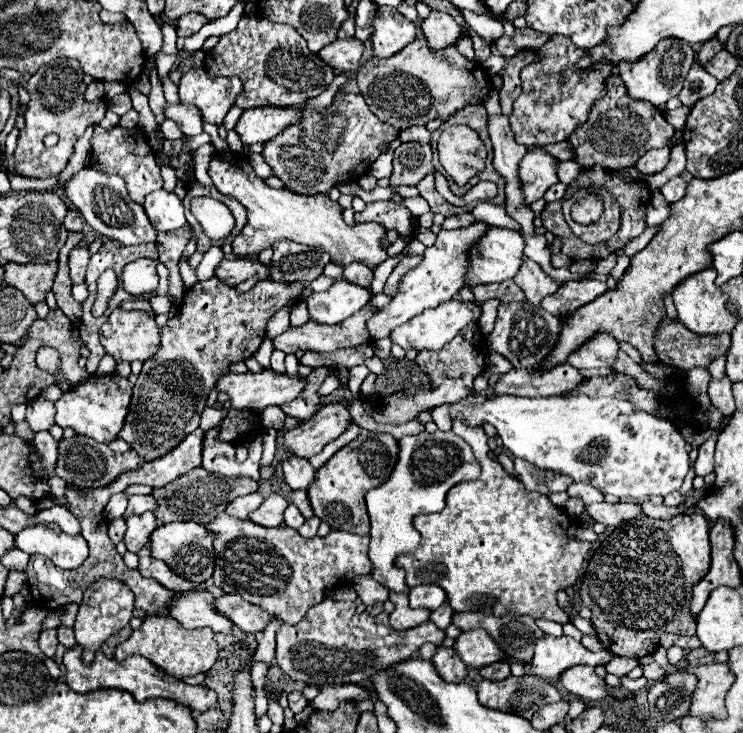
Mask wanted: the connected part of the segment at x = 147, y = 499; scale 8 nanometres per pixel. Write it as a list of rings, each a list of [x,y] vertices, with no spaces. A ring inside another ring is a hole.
[[[130,496],[124,518],[144,514],[146,510],[154,510],[154,508],[156,508],[156,500],[152,496]]]

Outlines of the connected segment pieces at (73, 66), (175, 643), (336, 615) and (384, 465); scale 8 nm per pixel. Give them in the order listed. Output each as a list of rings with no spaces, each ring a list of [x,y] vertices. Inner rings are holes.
[[[58,58],[56,62],[50,62],[42,66],[36,74],[32,74],[32,78],[26,84],[26,90],[30,94],[26,110],[26,126],[20,132],[18,148],[14,152],[16,170],[20,176],[34,176],[34,178],[58,176],[66,168],[74,152],[76,140],[84,134],[84,130],[90,124],[98,124],[104,118],[108,110],[106,100],[98,98],[94,102],[86,102],[84,100],[86,88],[88,86],[84,84],[84,72],[78,60],[74,58]],[[52,132],[56,132],[60,140],[56,146],[46,148],[44,138]]]
[[[168,614],[148,616],[148,618],[144,618],[142,626],[138,630],[134,630],[132,636],[116,648],[114,658],[118,662],[124,662],[128,656],[140,654],[140,656],[148,658],[150,662],[154,662],[164,672],[170,672],[176,678],[188,678],[188,676],[200,674],[200,672],[208,672],[214,666],[214,662],[218,660],[218,646],[212,636],[214,636],[214,632],[210,628],[186,630],[178,624],[178,620],[174,620]]]
[[[331,598],[310,608],[298,624],[282,624],[276,632],[276,662],[286,676],[312,686],[324,684],[368,684],[368,680],[402,660],[408,660],[420,650],[422,644],[440,644],[444,640],[444,630],[436,628],[432,622],[424,622],[410,630],[396,632],[388,624],[382,626],[386,618],[370,616],[368,612],[358,614],[354,602],[336,602]]]
[[[362,430],[356,440],[352,440],[348,446],[338,450],[316,472],[316,480],[308,488],[314,514],[322,522],[328,522],[330,528],[334,530],[346,530],[346,532],[366,536],[370,532],[370,518],[366,512],[364,490],[372,490],[384,484],[390,478],[390,472],[394,470],[396,460],[398,460],[398,440],[394,440],[394,436]]]

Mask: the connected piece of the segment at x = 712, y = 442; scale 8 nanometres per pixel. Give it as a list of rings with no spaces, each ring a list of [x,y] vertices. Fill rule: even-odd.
[[[716,434],[710,436],[702,446],[700,446],[700,454],[694,462],[694,472],[696,476],[706,476],[714,470],[714,446],[716,446]]]

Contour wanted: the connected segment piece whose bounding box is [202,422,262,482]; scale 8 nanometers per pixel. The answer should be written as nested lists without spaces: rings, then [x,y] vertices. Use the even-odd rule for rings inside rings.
[[[222,422],[208,430],[204,436],[204,452],[202,452],[202,466],[214,474],[226,476],[226,478],[240,478],[248,476],[252,480],[260,480],[260,456],[262,456],[262,438],[252,436],[246,446],[248,446],[248,460],[238,464],[234,460],[234,446],[224,444],[218,440],[218,430]]]

